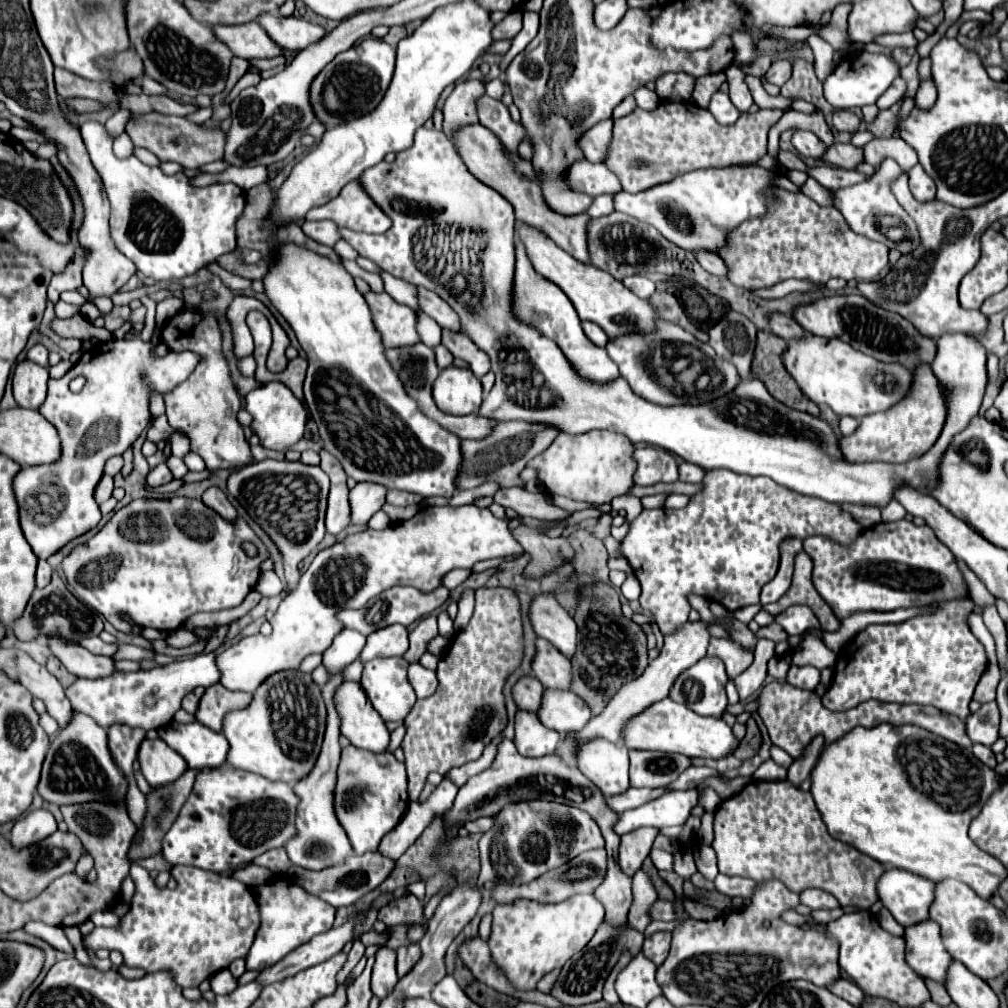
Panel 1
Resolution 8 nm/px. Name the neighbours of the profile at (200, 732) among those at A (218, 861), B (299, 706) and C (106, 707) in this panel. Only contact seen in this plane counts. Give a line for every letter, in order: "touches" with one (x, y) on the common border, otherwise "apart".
A: touches (212, 767)
B: touches (228, 744)
C: touches (166, 725)

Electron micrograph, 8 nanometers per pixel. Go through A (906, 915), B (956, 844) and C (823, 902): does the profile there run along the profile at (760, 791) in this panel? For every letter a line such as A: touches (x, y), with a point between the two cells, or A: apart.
A: touches (877, 884)
B: touches (839, 838)
C: touches (823, 890)

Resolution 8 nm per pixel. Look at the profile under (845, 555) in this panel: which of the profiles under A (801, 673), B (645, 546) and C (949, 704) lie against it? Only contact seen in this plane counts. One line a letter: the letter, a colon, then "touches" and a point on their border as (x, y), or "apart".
A: apart
B: touches (835, 540)
C: touches (953, 601)

